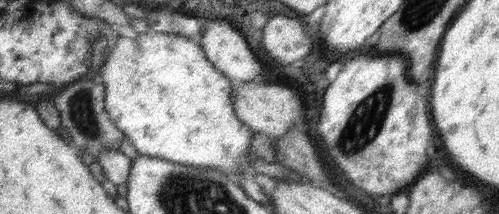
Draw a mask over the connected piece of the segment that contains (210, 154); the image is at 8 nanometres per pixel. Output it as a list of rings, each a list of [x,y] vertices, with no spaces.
[[[148,31],[138,33],[136,38],[118,37],[111,51],[108,51],[103,66],[99,69],[104,84],[104,109],[110,120],[123,135],[130,139],[139,153],[166,159],[186,167],[216,169],[233,181],[248,167],[252,128],[238,119],[232,102],[232,85],[227,75],[218,71],[204,55],[196,40],[170,33]]]

